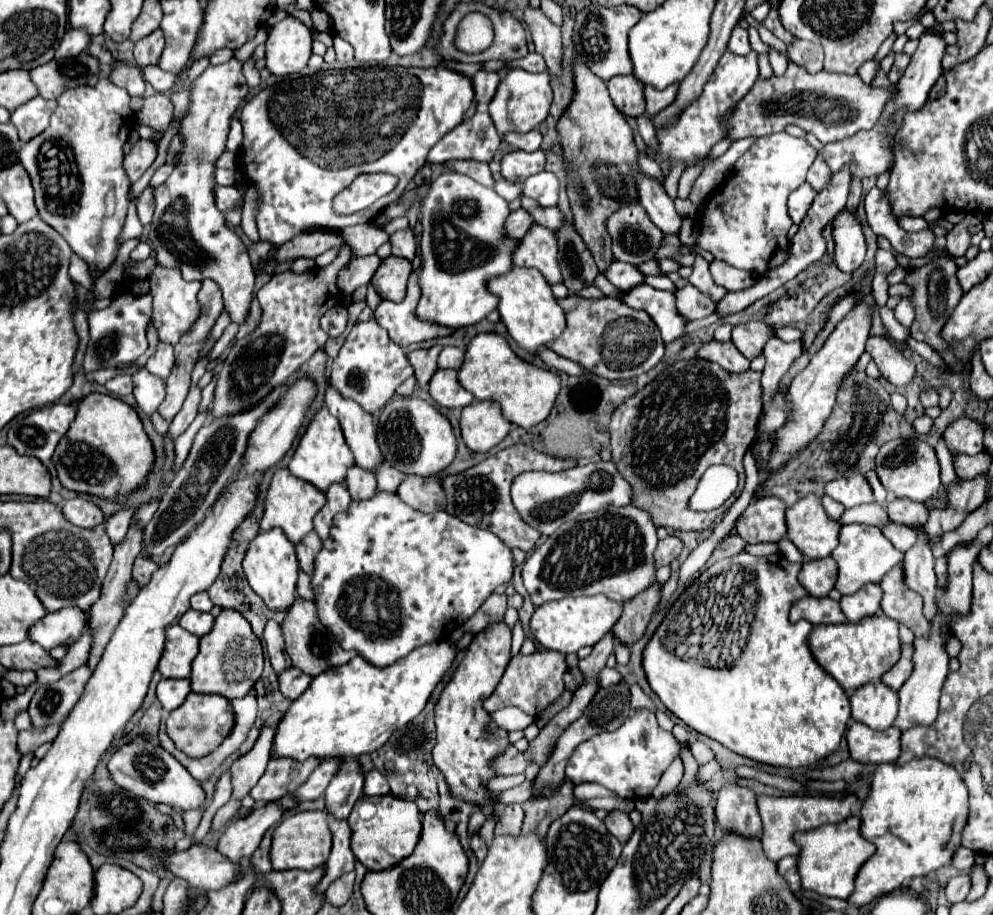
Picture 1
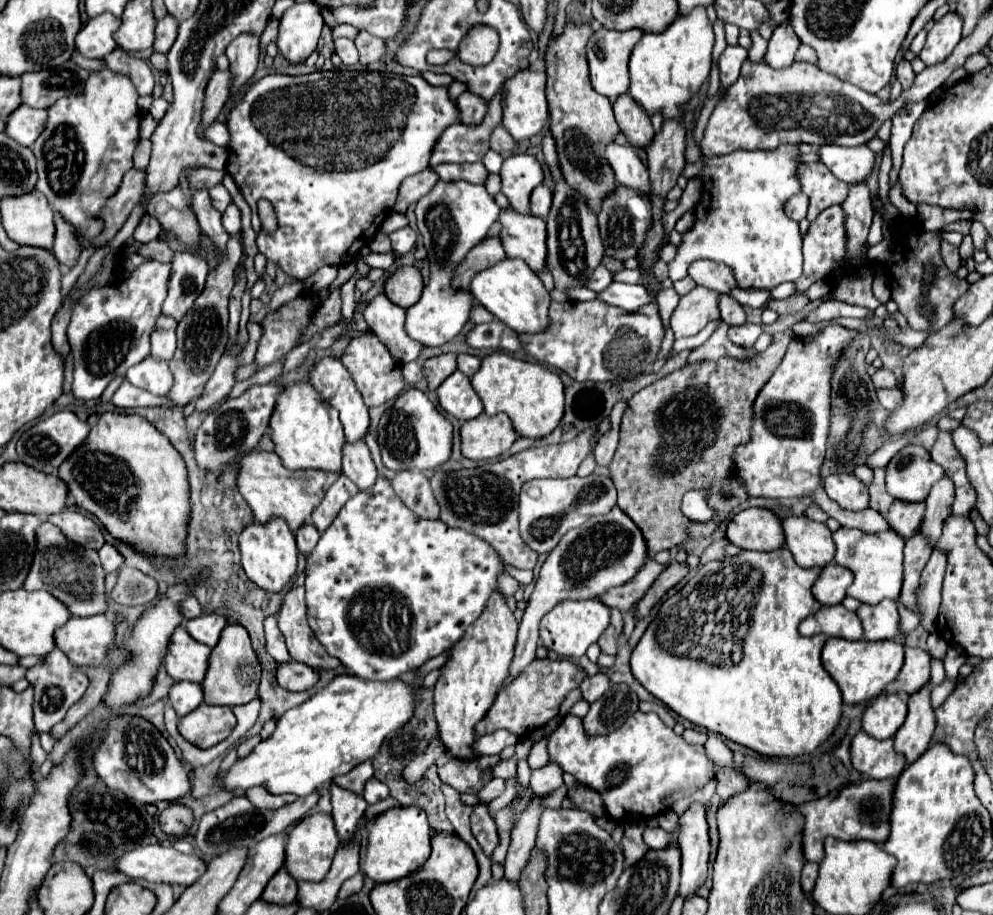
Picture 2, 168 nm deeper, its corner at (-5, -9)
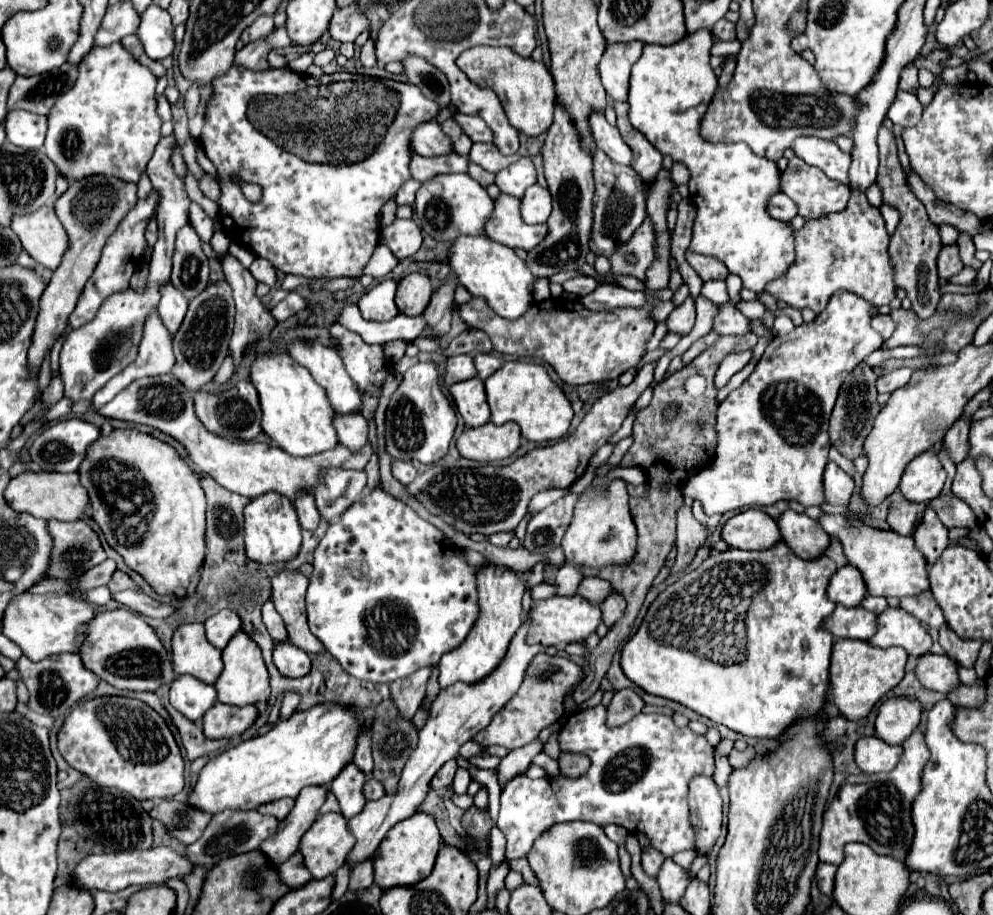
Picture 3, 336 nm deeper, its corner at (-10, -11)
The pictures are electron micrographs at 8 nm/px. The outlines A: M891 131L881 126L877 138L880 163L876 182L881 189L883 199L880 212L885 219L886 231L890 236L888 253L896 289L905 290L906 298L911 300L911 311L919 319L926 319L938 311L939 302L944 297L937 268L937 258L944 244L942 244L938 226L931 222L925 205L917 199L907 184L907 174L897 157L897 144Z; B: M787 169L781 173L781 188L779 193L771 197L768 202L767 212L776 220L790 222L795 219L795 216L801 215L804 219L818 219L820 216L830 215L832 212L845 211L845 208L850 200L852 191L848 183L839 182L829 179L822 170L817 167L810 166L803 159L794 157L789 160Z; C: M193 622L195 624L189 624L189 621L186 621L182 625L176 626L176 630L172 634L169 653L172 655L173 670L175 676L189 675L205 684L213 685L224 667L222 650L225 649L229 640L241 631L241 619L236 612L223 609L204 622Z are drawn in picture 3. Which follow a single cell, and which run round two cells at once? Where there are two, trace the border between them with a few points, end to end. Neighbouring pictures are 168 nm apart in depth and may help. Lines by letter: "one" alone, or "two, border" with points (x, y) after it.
A: two, border (883, 204), (890, 205), (899, 215), (894, 231), (890, 236)
B: two, border (780, 192), (783, 192), (797, 206), (798, 214)
C: two, border (203, 622), (206, 639), (221, 651)

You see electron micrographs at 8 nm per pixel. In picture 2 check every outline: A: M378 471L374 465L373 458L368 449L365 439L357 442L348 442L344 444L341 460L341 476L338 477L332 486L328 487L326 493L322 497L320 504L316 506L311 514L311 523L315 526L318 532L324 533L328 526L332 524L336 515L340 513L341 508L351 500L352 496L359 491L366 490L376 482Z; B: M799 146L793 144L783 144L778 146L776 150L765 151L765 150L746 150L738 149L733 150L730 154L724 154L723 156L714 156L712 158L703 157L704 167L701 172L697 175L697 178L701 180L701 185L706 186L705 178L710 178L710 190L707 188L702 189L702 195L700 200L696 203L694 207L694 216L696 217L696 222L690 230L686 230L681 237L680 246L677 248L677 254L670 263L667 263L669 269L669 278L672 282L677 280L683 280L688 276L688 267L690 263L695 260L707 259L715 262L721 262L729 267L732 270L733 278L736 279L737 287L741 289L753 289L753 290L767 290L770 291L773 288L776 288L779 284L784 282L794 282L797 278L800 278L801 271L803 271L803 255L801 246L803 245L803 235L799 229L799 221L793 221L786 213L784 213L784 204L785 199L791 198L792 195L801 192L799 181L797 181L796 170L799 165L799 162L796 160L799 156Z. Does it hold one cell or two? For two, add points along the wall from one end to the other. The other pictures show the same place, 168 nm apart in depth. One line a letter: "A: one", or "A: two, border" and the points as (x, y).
A: two, border (341, 473), (347, 476), (359, 490)
B: one

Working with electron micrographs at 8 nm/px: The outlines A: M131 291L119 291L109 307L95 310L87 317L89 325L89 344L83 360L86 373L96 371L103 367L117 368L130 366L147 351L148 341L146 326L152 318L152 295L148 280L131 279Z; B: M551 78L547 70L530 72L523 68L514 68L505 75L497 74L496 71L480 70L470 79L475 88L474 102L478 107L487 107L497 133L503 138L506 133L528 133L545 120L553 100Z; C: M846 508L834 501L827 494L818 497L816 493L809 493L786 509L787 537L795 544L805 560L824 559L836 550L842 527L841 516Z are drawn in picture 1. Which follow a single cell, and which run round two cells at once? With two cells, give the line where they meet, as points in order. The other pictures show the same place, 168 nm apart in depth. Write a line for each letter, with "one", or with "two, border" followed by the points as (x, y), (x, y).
A: one
B: two, border (503, 75), (496, 91), (487, 106)
C: two, border (822, 498), (821, 503), (824, 510), (832, 518), (839, 521)

